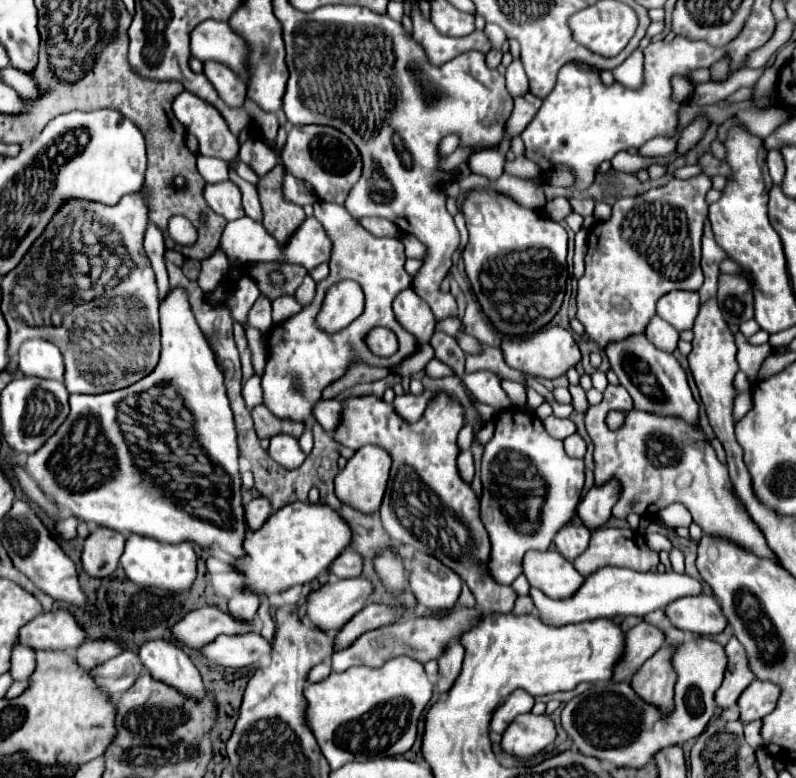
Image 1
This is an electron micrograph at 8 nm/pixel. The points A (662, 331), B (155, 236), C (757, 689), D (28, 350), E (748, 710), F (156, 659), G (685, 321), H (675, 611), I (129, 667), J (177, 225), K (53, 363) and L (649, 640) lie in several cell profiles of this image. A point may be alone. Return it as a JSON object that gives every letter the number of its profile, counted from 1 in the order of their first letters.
{"A":1,"B":2,"C":3,"D":4,"E":3,"F":5,"G":6,"H":7,"I":8,"J":9,"K":4,"L":10}

